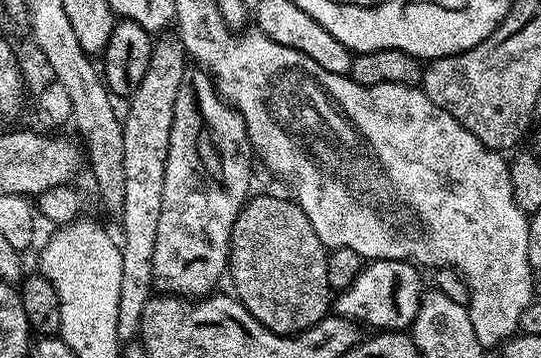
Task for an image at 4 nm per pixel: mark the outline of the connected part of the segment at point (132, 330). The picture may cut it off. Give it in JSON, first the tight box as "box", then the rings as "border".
{"box":[118,39,188,342],"border":[[[160,39],[153,45],[149,69],[142,83],[132,97],[129,97],[127,114],[123,119],[123,173],[126,174],[126,194],[120,211],[124,244],[121,243],[122,281],[119,286],[118,336],[122,342],[133,341],[139,333],[143,307],[154,292],[153,252],[158,234],[159,215],[162,212],[163,178],[165,178],[166,158],[169,157],[170,130],[173,126],[174,103],[178,89],[188,69],[188,56],[179,39]]]}

